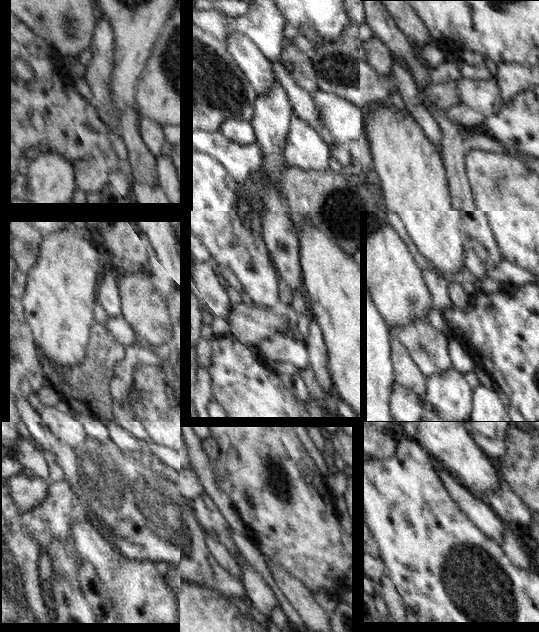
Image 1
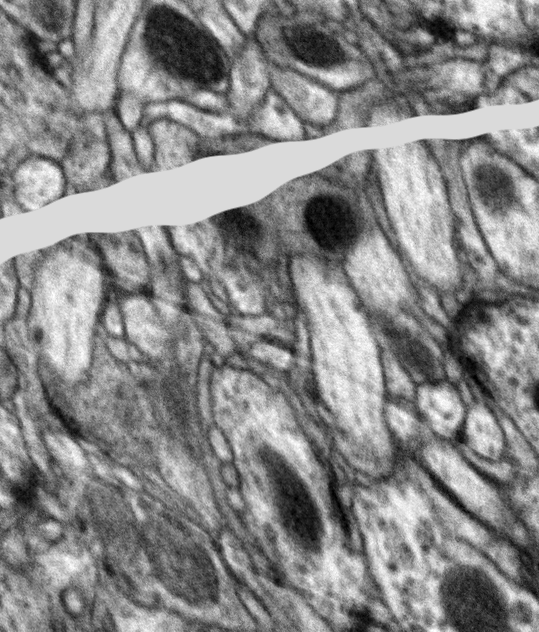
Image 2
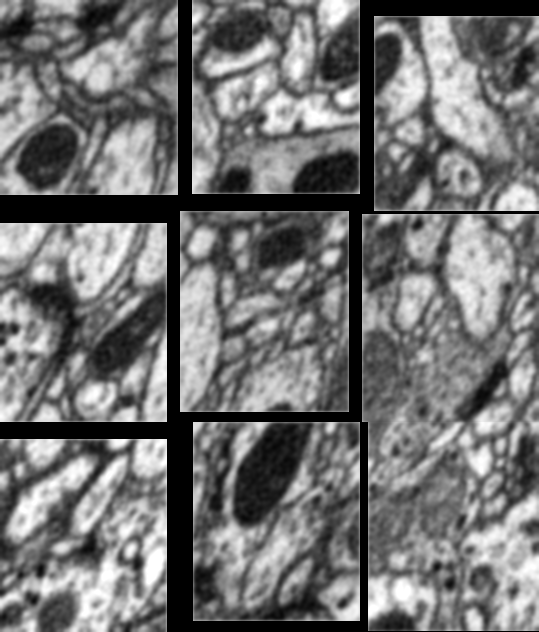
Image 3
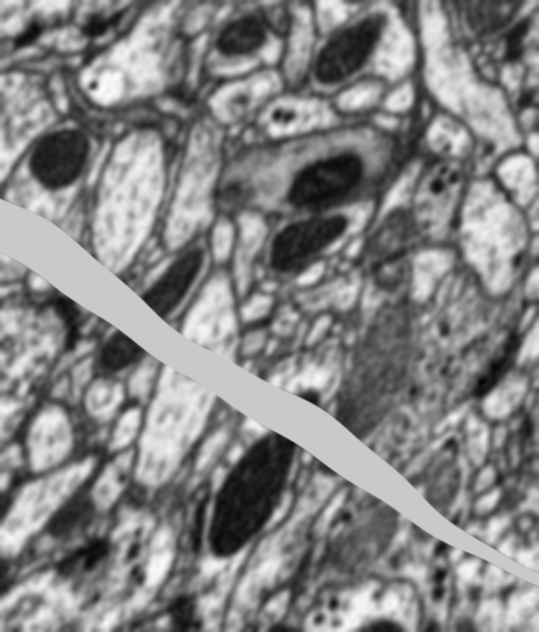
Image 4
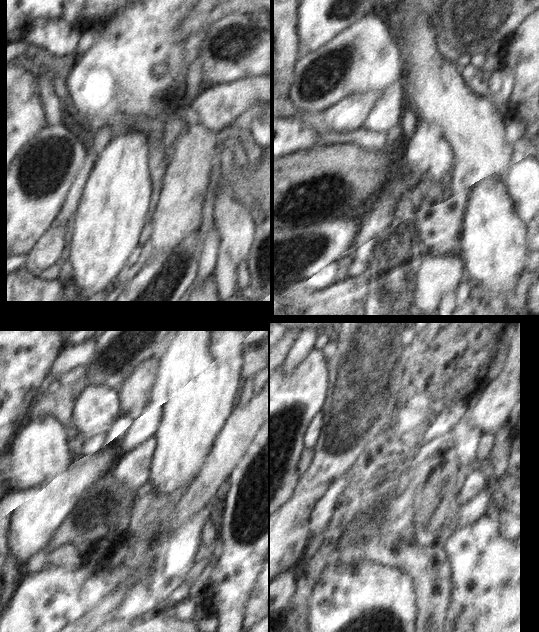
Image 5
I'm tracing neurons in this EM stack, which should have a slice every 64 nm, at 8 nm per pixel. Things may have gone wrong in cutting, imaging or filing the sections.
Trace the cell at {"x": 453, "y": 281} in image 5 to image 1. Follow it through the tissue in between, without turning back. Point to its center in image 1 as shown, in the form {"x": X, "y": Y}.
{"x": 141, "y": 304}

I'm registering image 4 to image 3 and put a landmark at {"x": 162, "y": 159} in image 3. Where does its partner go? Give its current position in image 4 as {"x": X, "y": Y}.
{"x": 172, "y": 162}

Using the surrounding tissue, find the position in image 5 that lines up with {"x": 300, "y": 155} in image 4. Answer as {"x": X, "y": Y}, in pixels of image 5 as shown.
{"x": 283, "y": 174}

